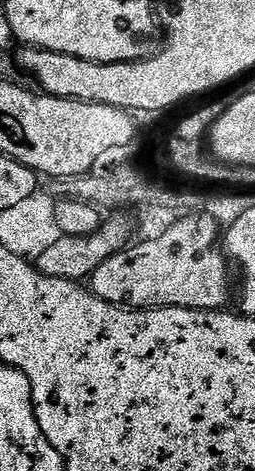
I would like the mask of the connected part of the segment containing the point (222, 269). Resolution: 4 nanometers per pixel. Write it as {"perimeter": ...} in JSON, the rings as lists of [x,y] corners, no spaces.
{"perimeter":[[[198,212],[191,218],[186,216],[179,217],[178,222],[172,224],[168,228],[168,232],[164,233],[164,236],[157,237],[156,240],[135,241],[133,244],[126,246],[125,249],[119,251],[118,254],[111,256],[110,259],[105,260],[104,263],[100,264],[96,268],[93,275],[88,279],[88,289],[91,290],[96,297],[100,300],[104,300],[108,304],[113,306],[120,306],[123,308],[129,308],[131,310],[163,310],[164,308],[188,308],[189,310],[221,310],[227,304],[226,301],[230,298],[230,270],[232,274],[232,266],[228,261],[223,247],[221,245],[214,246],[214,241],[220,238],[220,225],[217,220],[210,218],[205,212]]]}

